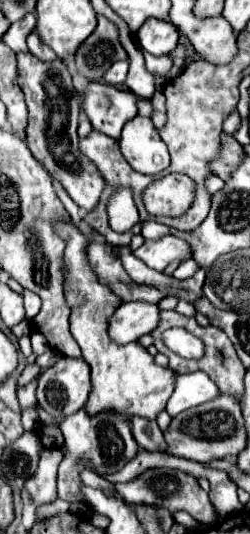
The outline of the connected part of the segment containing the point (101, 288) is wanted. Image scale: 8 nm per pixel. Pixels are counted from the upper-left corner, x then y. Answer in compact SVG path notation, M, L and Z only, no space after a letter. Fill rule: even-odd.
M61 219L55 223L55 233L65 241L63 253L63 277L65 277L65 299L71 307L71 333L81 347L83 359L91 367L91 393L87 401L89 415L95 415L103 409L115 409L127 417L141 415L145 419L155 419L157 411L163 411L169 395L175 387L177 373L165 367L159 367L153 361L153 355L139 343L119 345L109 337L109 319L123 303L123 299L105 283L99 283L97 273L93 271L87 259L87 247L93 241L89 235L83 235L71 219Z

